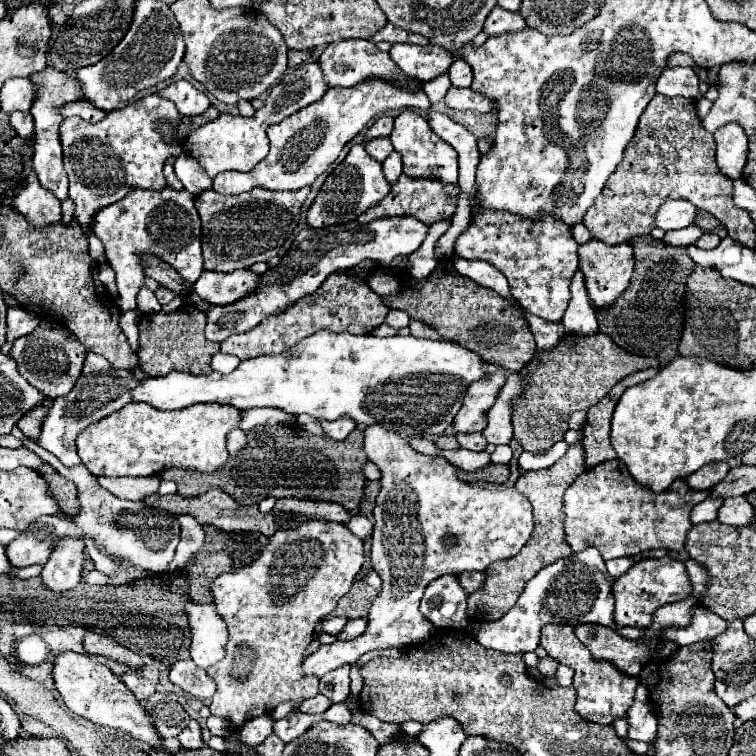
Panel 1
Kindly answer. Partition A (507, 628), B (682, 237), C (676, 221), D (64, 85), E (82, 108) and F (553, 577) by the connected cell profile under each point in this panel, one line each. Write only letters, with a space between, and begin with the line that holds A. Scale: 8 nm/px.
A F
B
C
D
E

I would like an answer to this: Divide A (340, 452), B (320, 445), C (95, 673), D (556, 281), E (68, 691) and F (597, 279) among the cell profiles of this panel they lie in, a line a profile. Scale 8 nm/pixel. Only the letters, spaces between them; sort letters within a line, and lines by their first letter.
A B
C E
D
F

